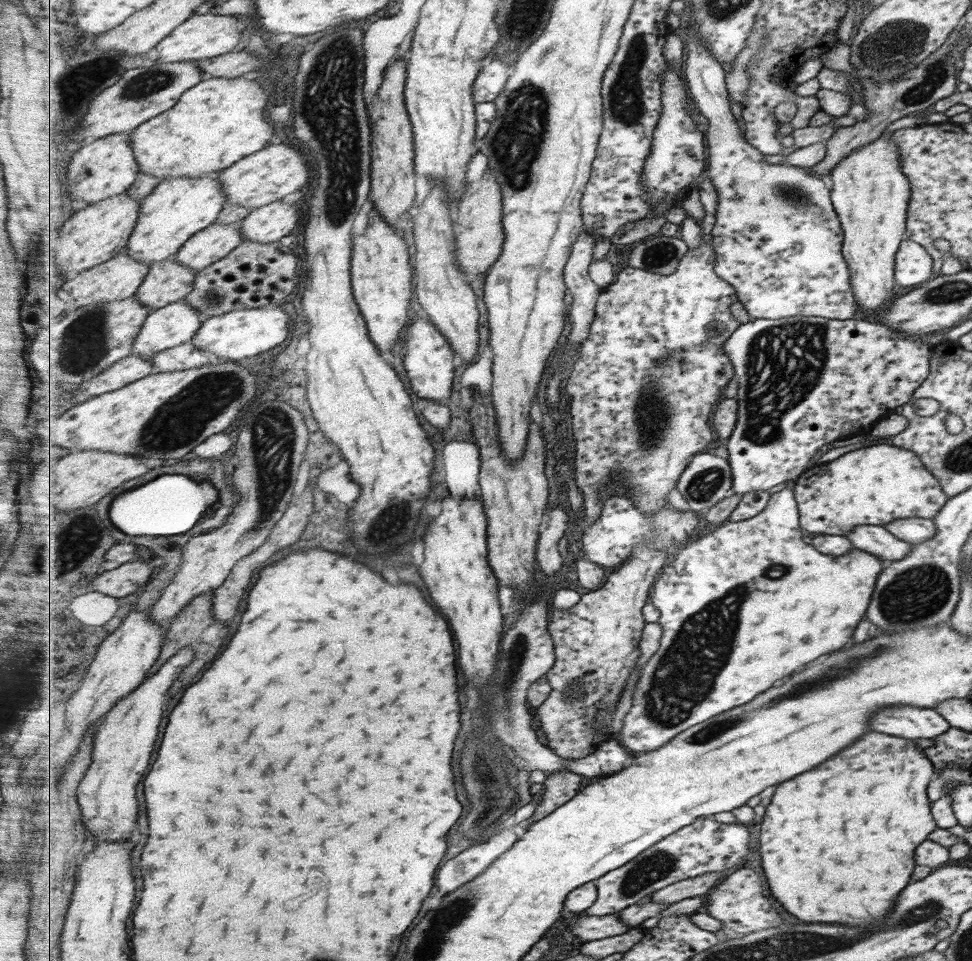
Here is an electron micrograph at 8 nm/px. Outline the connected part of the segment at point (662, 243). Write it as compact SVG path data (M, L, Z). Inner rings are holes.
M655 235L639 242L629 254L628 265L658 275L669 275L678 270L687 251L687 242L680 236Z

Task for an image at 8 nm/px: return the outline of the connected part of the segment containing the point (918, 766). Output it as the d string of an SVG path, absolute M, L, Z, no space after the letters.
M871 732L871 734L867 734L867 738L863 738L863 742L855 742L855 746L851 746L851 750L843 750L843 754L839 754L839 758L831 758L831 762L827 762L827 766L815 766L815 772L801 774L799 778L793 778L791 782L785 782L783 786L779 786L779 790L767 806L766 814L760 824L761 845L759 851L762 868L767 876L767 882L771 886L773 896L787 908L787 912L791 912L793 916L797 916L803 922L819 922L819 924L829 922L829 924L843 924L843 926L851 926L851 928L879 924L885 918L885 914L889 914L893 910L897 894L909 884L909 876L915 866L913 850L936 828L930 814L930 802L925 794L927 782L933 778L934 772L933 764L927 762L927 758L915 748L915 744L911 740L891 738L887 734Z

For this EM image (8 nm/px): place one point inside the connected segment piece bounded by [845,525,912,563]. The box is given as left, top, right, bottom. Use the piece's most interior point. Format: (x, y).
(876, 540)

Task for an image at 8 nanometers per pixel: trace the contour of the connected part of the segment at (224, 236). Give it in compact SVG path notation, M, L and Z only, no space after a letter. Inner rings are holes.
M239 223L212 225L195 233L173 258L197 272L205 270L238 248L243 233Z

